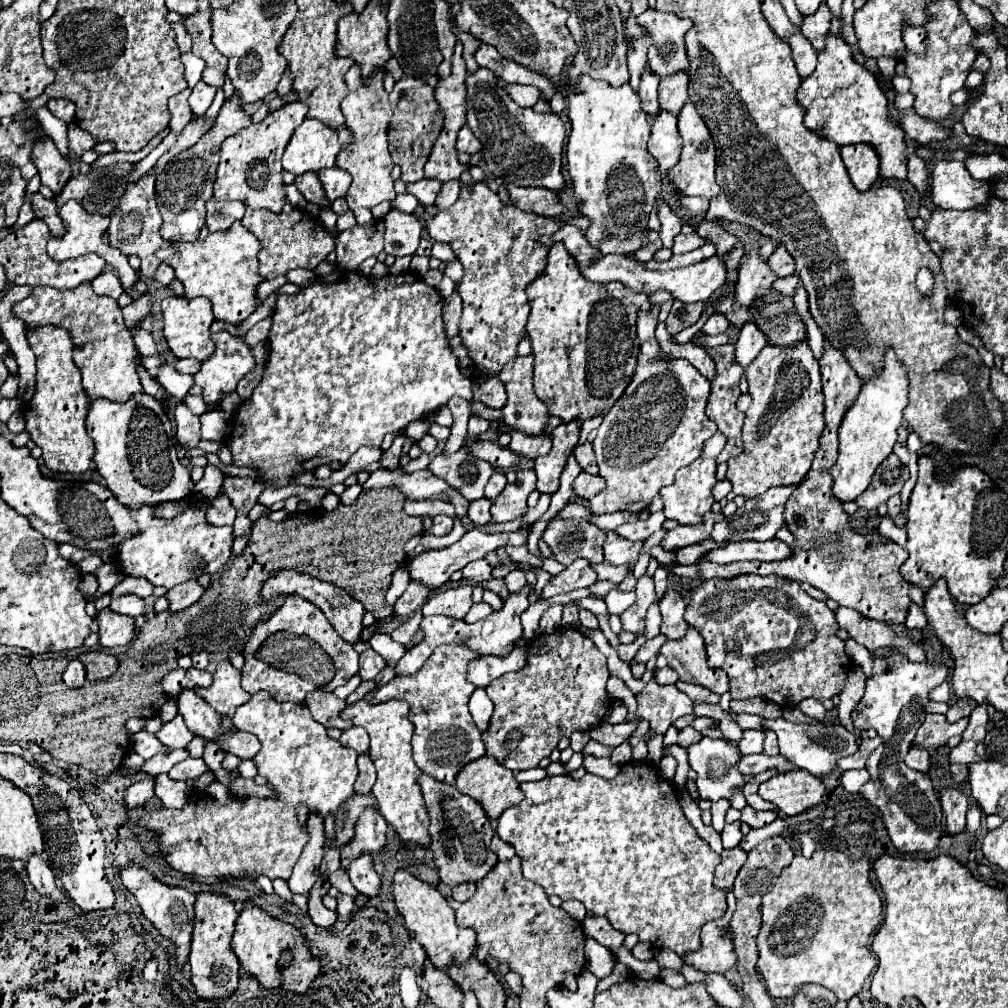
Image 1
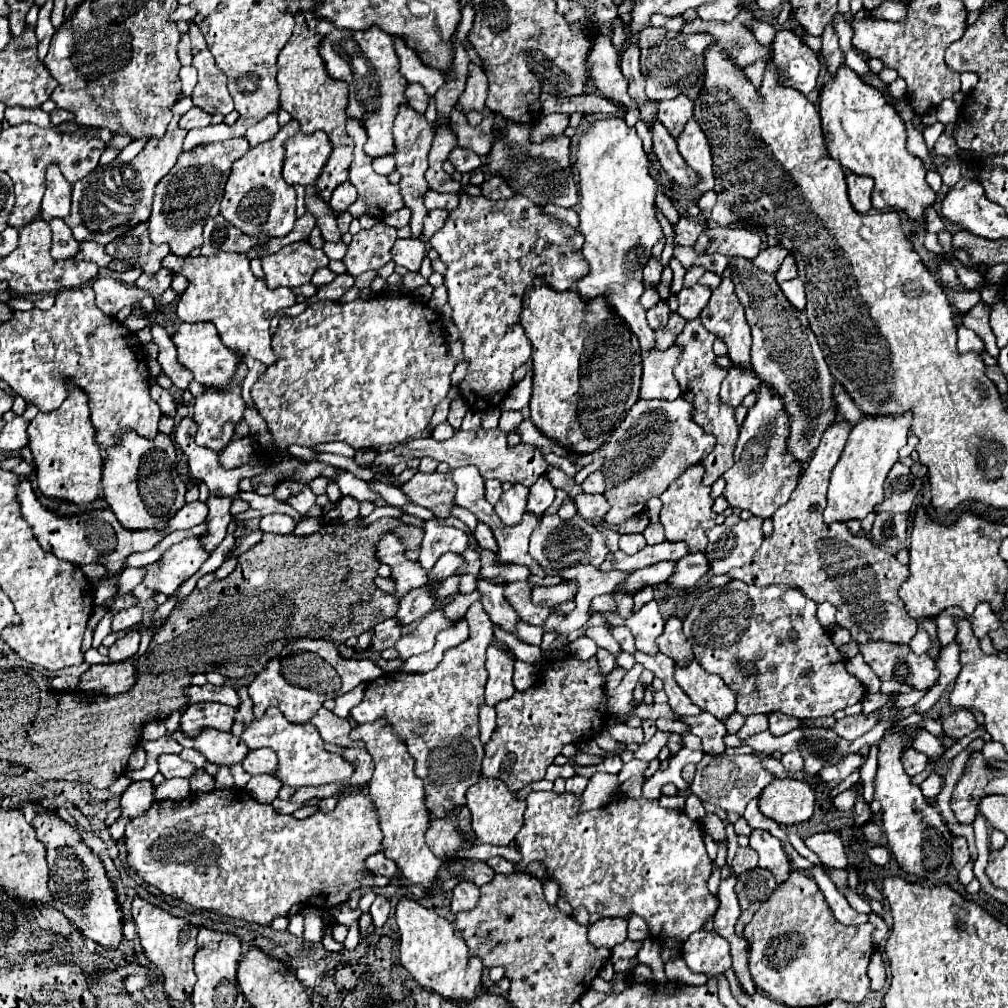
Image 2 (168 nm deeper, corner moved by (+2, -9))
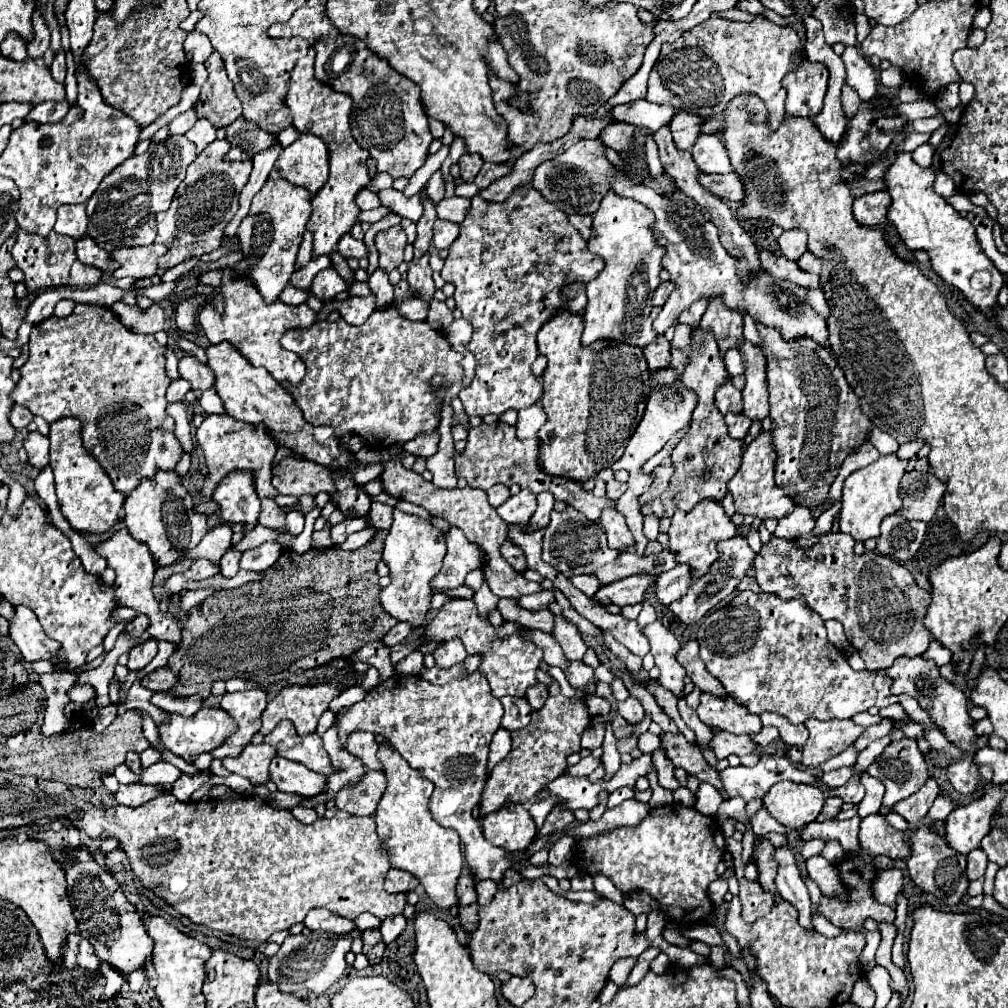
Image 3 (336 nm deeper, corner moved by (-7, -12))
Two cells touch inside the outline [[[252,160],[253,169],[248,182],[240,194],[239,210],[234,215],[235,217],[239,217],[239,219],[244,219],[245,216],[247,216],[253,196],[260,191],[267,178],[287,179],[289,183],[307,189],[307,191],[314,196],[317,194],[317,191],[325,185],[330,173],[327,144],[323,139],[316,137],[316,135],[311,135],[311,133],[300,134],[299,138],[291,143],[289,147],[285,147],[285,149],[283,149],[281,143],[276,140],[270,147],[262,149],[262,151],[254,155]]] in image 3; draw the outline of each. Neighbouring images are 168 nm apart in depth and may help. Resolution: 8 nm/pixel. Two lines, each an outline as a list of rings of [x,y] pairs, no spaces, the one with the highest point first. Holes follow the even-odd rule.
[[[302,133],[281,151],[269,172],[269,178],[287,179],[289,183],[307,189],[314,196],[325,185],[329,173],[327,144],[316,135]]]
[[[276,140],[270,147],[262,149],[262,151],[259,151],[259,153],[252,157],[253,169],[248,182],[240,194],[240,207],[237,213],[235,213],[235,217],[244,219],[247,216],[253,196],[260,191],[266,179],[269,178],[269,172],[273,169],[273,164],[277,161],[281,151],[283,151],[283,147]]]

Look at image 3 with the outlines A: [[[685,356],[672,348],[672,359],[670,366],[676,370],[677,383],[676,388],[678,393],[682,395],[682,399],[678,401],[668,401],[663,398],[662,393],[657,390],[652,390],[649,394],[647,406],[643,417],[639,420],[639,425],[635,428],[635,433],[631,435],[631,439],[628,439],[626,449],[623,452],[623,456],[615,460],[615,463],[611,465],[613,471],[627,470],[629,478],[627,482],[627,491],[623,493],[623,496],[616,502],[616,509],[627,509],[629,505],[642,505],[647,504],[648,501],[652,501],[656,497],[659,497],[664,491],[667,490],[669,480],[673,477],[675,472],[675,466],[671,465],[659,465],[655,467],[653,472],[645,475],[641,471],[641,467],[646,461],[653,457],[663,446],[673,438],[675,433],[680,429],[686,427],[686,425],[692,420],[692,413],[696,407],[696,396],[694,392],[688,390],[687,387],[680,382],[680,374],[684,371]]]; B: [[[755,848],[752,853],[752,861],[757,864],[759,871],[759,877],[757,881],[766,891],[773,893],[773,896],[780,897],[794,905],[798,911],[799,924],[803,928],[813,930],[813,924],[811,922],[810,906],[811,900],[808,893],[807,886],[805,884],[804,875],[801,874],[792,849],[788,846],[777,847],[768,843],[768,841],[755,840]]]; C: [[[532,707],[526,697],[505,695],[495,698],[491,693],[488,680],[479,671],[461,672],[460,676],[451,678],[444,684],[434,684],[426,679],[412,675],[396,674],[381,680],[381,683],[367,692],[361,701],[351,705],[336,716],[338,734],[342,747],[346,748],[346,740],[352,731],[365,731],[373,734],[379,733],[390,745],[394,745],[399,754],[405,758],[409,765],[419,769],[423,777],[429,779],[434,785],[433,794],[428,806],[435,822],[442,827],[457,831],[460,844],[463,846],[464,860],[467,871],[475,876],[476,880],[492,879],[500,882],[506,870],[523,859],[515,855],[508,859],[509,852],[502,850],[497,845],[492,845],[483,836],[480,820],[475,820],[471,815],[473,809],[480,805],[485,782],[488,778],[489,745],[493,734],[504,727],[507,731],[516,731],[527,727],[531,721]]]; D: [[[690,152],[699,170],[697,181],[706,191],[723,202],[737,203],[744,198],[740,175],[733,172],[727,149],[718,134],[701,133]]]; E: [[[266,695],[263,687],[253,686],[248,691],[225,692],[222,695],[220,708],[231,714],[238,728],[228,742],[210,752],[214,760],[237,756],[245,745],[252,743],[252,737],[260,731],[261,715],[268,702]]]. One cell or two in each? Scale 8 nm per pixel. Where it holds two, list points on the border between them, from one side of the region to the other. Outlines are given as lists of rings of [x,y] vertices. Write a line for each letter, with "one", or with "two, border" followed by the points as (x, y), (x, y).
A: two, border (650, 474), (650, 485), (637, 497), (639, 504)
B: two, border (776, 848), (772, 854), (773, 861), (776, 864), (773, 883), (778, 896)
C: two, border (500, 698), (499, 701), (503, 707), (500, 725)
D: two, border (699, 172), (716, 173), (732, 172)
E: one

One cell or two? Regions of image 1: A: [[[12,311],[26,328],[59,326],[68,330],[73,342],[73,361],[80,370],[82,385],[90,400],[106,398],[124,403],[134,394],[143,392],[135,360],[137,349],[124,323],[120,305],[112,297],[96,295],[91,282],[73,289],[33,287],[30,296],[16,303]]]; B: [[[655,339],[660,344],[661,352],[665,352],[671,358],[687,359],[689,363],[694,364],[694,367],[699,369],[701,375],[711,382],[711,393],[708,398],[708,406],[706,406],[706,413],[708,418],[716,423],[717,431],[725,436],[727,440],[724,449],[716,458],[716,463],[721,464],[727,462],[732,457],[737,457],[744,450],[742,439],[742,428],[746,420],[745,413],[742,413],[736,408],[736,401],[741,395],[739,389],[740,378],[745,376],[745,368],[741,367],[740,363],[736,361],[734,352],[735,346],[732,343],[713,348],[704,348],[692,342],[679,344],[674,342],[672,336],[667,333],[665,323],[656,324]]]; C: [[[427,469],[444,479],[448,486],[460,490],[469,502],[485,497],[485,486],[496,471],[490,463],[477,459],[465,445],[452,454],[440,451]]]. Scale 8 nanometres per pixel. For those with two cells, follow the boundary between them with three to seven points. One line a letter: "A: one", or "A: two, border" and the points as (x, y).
A: one
B: two, border (707, 348), (706, 352), (715, 365), (716, 374), (712, 382)
C: one

